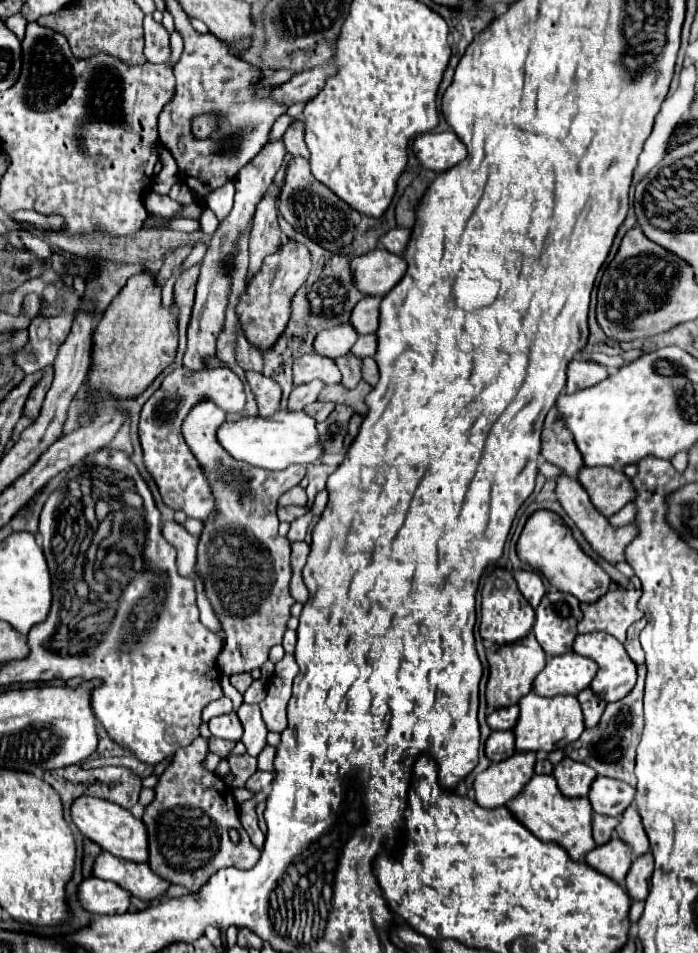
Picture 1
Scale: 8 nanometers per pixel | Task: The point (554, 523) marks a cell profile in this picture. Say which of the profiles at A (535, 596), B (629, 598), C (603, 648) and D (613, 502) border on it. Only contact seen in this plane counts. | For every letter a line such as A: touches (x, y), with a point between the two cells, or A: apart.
A: touches (538, 573)
B: touches (594, 601)
C: apart
D: apart

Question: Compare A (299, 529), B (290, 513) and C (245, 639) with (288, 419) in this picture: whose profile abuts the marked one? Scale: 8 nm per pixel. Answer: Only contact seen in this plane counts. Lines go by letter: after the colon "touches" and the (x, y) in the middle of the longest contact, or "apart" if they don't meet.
A: apart
B: apart
C: touches (246, 461)

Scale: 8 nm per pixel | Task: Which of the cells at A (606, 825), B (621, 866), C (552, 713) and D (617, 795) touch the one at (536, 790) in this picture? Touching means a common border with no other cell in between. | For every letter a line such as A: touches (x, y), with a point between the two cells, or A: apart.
A: touches (592, 830)
B: touches (589, 851)
C: apart
D: touches (590, 804)

